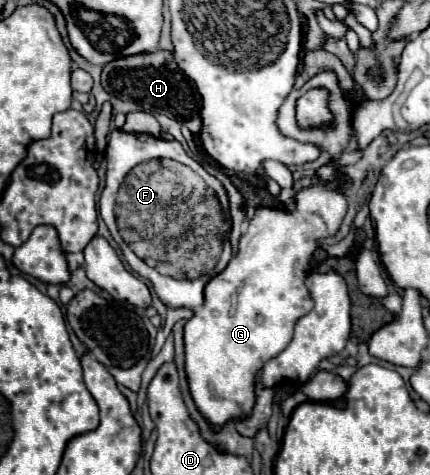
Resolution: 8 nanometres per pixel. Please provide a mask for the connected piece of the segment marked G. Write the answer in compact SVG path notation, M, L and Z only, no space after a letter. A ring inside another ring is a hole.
M320 184L300 190L296 202L298 204L294 210L256 210L246 236L240 240L240 250L236 258L232 258L230 264L206 284L204 306L198 308L184 326L184 372L190 396L198 412L206 418L208 424L214 426L216 432L228 420L242 420L252 414L256 402L254 386L260 368L288 346L294 334L294 324L314 308L304 280L310 272L310 258L318 246L318 238L334 236L348 208L342 192Z

